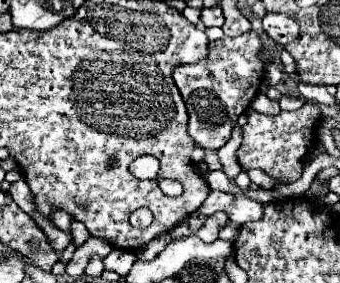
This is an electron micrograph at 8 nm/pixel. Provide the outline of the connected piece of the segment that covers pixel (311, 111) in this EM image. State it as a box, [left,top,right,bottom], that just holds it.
[237,102,321,182]

